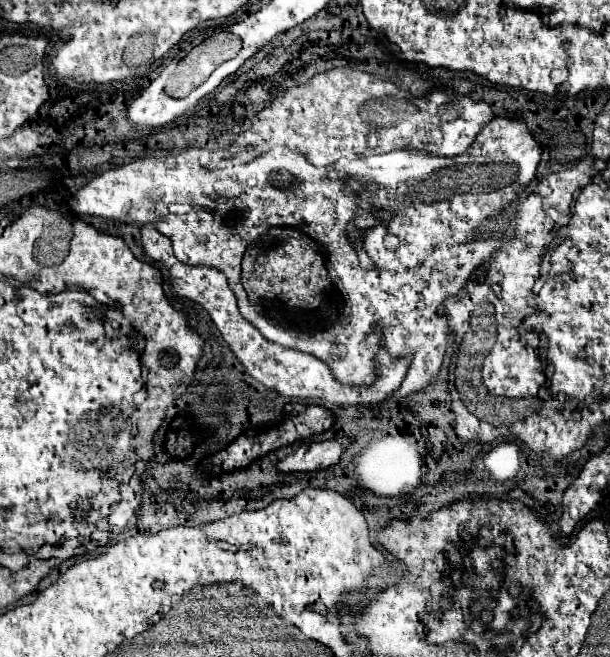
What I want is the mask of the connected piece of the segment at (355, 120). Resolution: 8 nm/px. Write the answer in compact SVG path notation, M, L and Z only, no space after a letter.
M333 68L333 70L327 70L327 72L321 72L321 74L315 74L313 76L313 80L311 82L307 82L307 84L301 84L301 86L295 86L295 88L289 88L289 90L285 90L281 96L277 96L269 106L267 106L267 110L263 110L263 112L257 112L255 116L253 116L253 120L251 120L251 128L247 130L247 132L241 132L239 136L237 136L237 140L231 144L230 148L221 148L218 150L229 150L231 152L231 156L227 156L227 158L217 158L217 160L209 160L203 168L205 170L225 170L225 174L229 172L229 174L243 174L243 176L239 176L237 180L245 180L245 168L247 168L247 164L251 164L257 156L261 156L261 154L270 151L271 146L287 146L287 148L293 148L293 150L299 150L299 152L303 152L305 156L307 156L307 160L313 164L313 166L329 166L329 164L333 164L333 162L337 162L339 158L343 158L343 156L349 156L349 154L355 154L355 156L367 156L367 154L385 154L385 152L393 152L393 150L417 150L417 152L425 152L425 154L431 154L431 156L457 156L457 154L463 154L471 144L473 144L473 140L475 140L475 136L491 122L495 118L495 114L493 114L493 110L489 108L489 104L485 104L485 102L473 102L469 96L459 96L459 94L453 94L453 92L441 92L439 96L435 96L435 94L429 94L429 96L425 96L425 98L417 98L417 96L413 96L413 94L409 94L409 92L405 92L405 90L399 90L395 84L391 84L391 82L385 82L385 80L381 80L381 78L377 78L377 76L373 76L373 74L369 74L369 72L361 72L361 70L353 70L353 68Z

